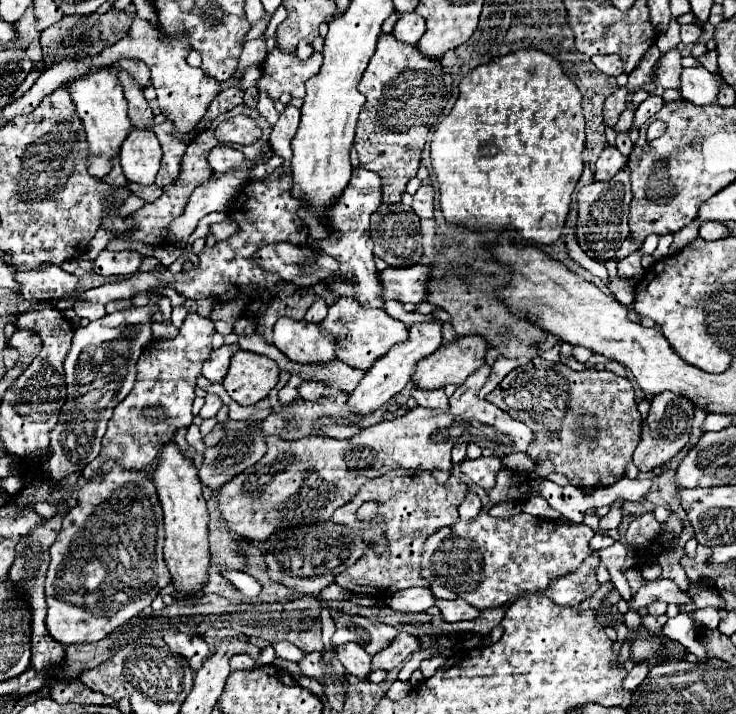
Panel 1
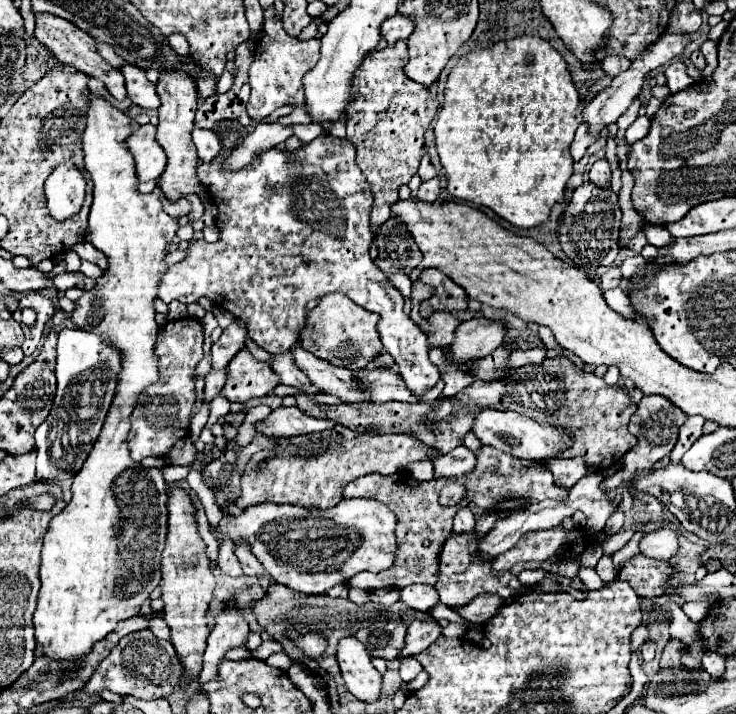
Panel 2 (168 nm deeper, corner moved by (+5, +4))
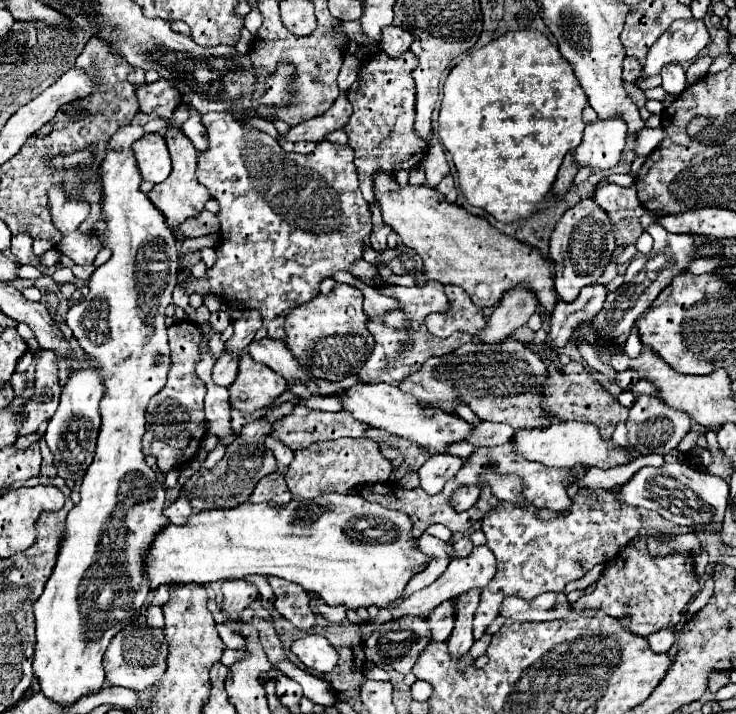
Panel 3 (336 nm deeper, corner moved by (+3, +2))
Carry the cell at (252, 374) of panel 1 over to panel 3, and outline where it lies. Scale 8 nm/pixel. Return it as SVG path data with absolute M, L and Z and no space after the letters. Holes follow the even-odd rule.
M248 351L240 355L240 369L236 381L228 387L230 405L242 413L254 413L270 405L278 395L288 389L284 377L274 373L270 367L256 363Z

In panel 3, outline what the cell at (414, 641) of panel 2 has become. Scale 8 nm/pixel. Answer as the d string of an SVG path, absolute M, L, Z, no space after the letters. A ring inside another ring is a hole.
M450 601L438 605L428 617L426 623L430 625L430 641L446 641L452 627L454 627L454 609L450 605Z

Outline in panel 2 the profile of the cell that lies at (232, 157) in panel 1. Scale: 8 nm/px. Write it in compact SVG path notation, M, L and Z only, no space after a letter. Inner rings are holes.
M194 125L192 139L194 139L194 145L198 149L198 157L202 161L212 161L220 153L218 135L212 133L212 129L200 129L200 127Z

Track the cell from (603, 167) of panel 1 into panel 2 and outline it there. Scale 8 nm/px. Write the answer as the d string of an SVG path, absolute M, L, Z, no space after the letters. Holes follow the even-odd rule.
M598 159L592 169L590 169L590 181L596 185L596 187L602 187L602 189L610 189L610 165L606 159Z

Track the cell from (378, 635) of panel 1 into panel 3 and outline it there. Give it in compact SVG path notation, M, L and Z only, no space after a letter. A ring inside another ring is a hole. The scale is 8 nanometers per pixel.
M406 617L380 625L364 643L364 653L370 663L386 663L398 673L408 673L424 645L428 645L426 621Z

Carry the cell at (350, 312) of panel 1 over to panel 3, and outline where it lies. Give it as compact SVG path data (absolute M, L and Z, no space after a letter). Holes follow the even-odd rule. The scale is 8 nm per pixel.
M336 283L330 297L318 295L286 315L286 345L292 349L300 365L304 365L314 377L340 381L348 375L356 375L372 353L374 337L366 325L368 317L362 311L362 291L352 285Z

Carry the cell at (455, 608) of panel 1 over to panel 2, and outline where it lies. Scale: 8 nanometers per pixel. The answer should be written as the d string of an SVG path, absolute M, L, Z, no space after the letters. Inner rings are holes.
M484 593L484 595L478 595L472 603L464 605L464 607L458 607L454 609L462 619L474 623L474 625L484 625L488 619L492 619L494 615L498 615L500 607L504 605L506 601L498 595L492 595L492 593Z

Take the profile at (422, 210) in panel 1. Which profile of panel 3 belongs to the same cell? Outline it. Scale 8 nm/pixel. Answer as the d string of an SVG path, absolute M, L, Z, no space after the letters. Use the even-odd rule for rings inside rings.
M446 175L442 181L440 181L440 185L436 187L436 191L446 199L446 201L450 201L450 203L454 203L456 201L456 189L454 189L454 179L450 177L450 175Z

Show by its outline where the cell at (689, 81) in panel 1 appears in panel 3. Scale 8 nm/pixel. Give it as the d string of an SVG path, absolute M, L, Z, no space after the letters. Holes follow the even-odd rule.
M678 63L676 65L666 65L660 75L662 75L662 87L670 95L680 95L688 87L686 73L684 73L684 69Z

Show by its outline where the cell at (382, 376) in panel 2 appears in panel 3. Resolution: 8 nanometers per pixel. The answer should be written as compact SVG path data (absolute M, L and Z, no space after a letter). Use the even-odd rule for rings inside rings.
M506 339L498 345L470 341L448 355L430 357L398 387L402 393L416 397L424 407L452 413L460 401L466 401L482 421L508 423L514 429L520 429L552 423L540 407L540 389L546 377L546 363L542 363L540 357L536 357L536 353L522 341Z

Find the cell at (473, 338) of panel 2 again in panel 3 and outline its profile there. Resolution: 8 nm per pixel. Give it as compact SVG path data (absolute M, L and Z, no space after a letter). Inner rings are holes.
M512 289L506 293L498 307L494 309L492 317L488 319L486 327L476 333L478 341L482 343L502 343L506 341L512 331L522 327L528 317L536 311L536 297L528 293L528 289Z

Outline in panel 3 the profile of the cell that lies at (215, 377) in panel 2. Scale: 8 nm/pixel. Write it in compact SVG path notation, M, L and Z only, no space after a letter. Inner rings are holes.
M220 355L220 359L216 361L212 369L212 381L220 387L230 387L232 381L236 379L236 373L238 373L238 359Z

